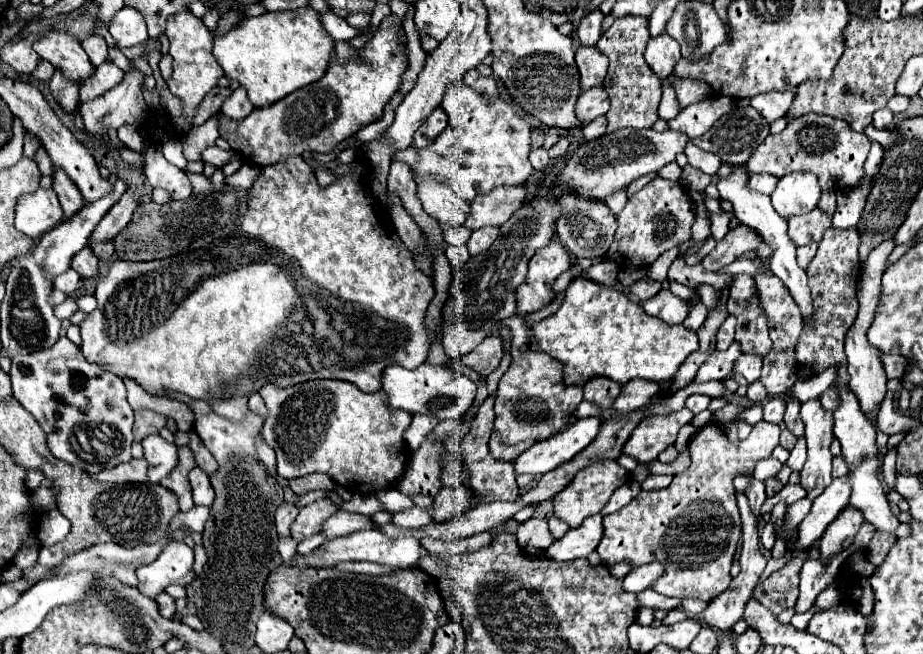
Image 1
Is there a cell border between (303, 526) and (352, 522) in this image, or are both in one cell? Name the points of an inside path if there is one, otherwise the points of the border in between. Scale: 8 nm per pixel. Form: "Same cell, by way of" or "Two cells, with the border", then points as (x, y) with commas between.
Two cells, with the border (320, 533), (323, 522), (325, 522), (325, 520), (329, 516), (332, 516), (338, 509)

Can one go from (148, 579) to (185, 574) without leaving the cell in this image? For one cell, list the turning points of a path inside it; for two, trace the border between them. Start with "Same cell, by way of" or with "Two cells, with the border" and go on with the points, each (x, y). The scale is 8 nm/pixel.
Same cell, by way of (169, 573)

